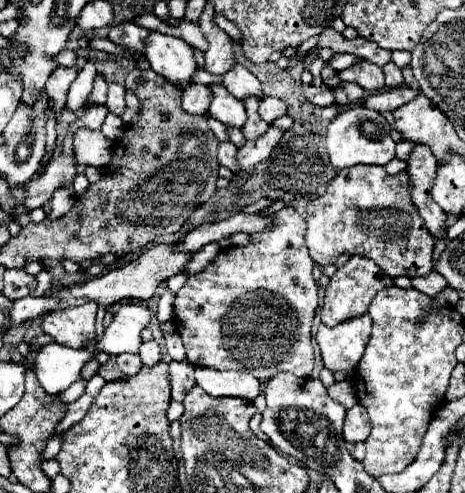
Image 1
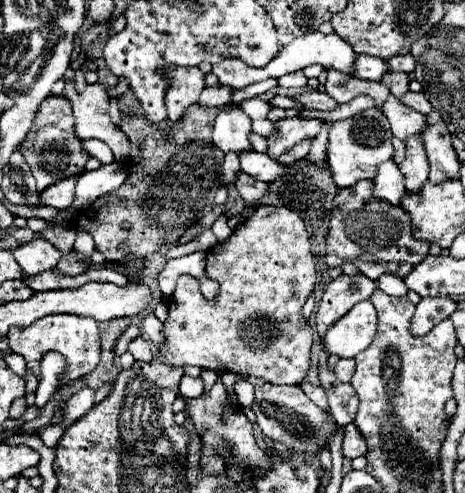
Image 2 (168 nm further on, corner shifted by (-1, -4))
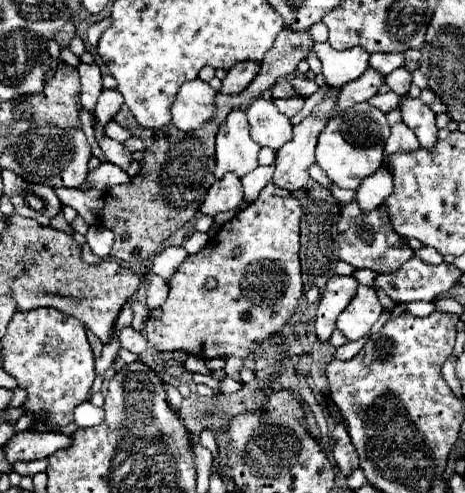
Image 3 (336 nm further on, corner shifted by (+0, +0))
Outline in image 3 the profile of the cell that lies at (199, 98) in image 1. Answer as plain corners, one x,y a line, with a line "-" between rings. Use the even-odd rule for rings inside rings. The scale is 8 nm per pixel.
248,61
248,63
236,63
236,67
232,67
226,75
226,79
222,81
222,93
240,93
244,91
254,77
260,73
260,63
256,61

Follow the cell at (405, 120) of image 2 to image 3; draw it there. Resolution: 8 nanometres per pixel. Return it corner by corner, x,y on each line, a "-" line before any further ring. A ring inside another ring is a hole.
386,93
386,95
374,95
374,97
370,97
368,99
368,103
372,103
372,107
378,107
380,111
384,111
384,113
388,113
388,111
392,111
392,109
398,109
398,101
400,101
400,97
396,95
396,93

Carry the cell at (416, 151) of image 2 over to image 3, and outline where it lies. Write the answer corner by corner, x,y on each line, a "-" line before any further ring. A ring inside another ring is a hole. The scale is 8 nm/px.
396,123
392,125
392,133
386,139
384,145
384,153
392,155
392,153
400,153
400,151
414,151
416,147
420,147
414,131
408,129
408,125
404,123

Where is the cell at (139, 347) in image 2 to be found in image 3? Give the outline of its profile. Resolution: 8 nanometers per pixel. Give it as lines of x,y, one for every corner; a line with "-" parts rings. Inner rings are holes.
124,327
120,329
118,333
118,339
120,339
120,345
132,353
144,353
146,349
146,337
140,333
140,331
134,331
132,327

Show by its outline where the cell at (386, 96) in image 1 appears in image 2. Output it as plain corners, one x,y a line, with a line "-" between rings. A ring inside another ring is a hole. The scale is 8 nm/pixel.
409,91
407,95
401,97
401,103
405,103
407,107
411,107
411,109
415,109
415,111
419,111
419,113
425,113
425,115
433,113
433,107
431,107
431,103
425,99
423,93
411,93
411,91

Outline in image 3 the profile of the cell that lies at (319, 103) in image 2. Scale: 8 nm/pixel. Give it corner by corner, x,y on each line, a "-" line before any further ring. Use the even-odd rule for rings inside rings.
278,81
274,87
272,87
272,97
274,99
286,99
288,95
296,95
292,85
288,81

